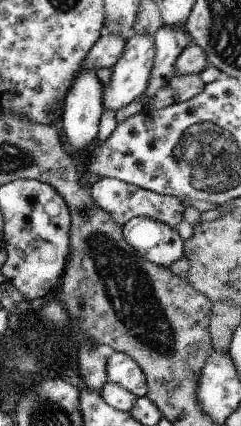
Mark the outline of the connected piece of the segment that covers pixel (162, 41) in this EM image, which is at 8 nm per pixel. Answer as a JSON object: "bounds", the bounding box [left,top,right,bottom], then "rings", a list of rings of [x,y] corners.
{"bounds":[145,26,191,112],"rings":[[[162,26],[153,35],[156,44],[156,56],[154,56],[154,68],[146,87],[145,112],[152,102],[152,98],[160,88],[168,84],[171,78],[176,76],[174,64],[180,53],[190,44],[191,40],[187,28],[180,26]]]}

